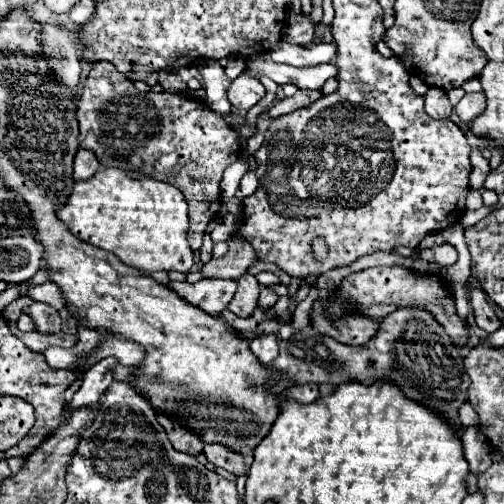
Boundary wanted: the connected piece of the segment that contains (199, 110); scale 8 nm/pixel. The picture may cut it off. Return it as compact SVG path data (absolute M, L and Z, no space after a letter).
M95 62L83 82L81 96L77 102L77 120L79 120L79 144L95 152L103 166L115 166L125 170L137 170L153 180L163 180L177 186L189 204L189 246L193 250L201 248L207 224L217 216L221 204L219 182L229 164L233 164L241 148L237 144L237 134L231 130L205 102L189 98L179 92L147 92L141 96L137 88L119 74L111 62Z

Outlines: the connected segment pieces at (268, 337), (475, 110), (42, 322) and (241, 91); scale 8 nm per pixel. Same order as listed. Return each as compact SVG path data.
M265 334L265 336L253 338L249 348L261 364L271 364L275 360L275 356L279 356L279 346L277 346L275 334Z
M475 92L475 94L465 94L461 98L461 102L455 106L455 112L459 114L459 118L463 122L471 122L475 120L475 116L479 116L479 112L483 112L487 100L483 96L483 92Z
M37 302L29 308L25 308L23 312L27 312L29 316L33 316L35 322L35 330L43 332L43 334L51 334L51 332L59 332L61 330L61 316L55 308L51 308L45 302Z
M245 74L235 78L227 90L227 98L237 110L253 108L263 96L265 96L263 84L257 78L249 78Z

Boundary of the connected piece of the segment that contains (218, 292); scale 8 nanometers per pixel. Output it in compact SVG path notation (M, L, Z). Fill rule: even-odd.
M199 280L195 284L169 282L169 288L189 304L215 316L227 308L237 284L235 280Z

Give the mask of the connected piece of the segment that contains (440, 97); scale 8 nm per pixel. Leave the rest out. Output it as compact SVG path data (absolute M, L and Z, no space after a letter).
M429 88L425 94L425 112L431 118L449 118L453 108L447 100L447 94L441 92L439 88Z

